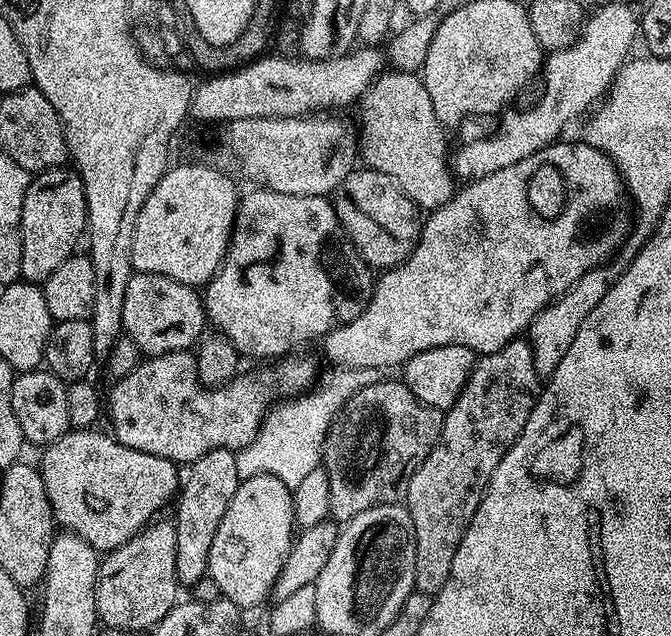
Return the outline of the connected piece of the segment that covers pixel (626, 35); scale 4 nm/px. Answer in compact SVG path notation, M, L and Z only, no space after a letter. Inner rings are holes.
M604 4L593 16L591 13L585 19L579 36L567 48L551 53L543 61L544 93L541 94L540 101L521 112L505 111L499 117L500 125L488 137L468 140L457 152L455 149L450 160L455 175L459 179L461 176L461 181L464 182L486 178L486 174L514 166L514 162L530 158L530 154L539 153L546 145L559 141L560 131L571 120L579 121L612 87L617 72L629 59L628 51L635 40L637 43L638 16L626 5Z

